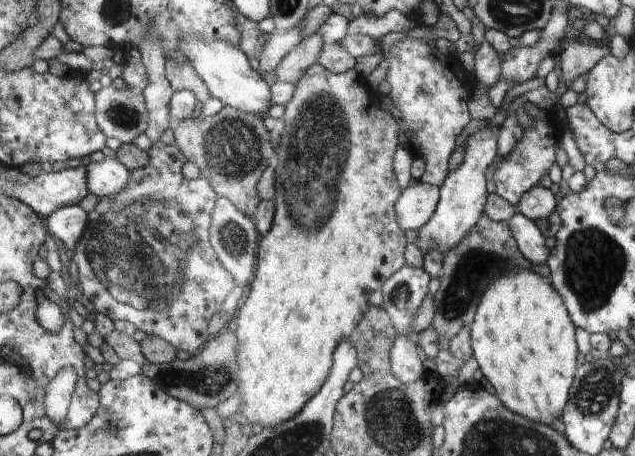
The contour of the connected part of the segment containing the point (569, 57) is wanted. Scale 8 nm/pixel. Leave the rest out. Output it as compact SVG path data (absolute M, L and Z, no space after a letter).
M570 42L567 48L556 56L560 81L569 87L579 76L591 73L600 61L609 55L609 42L603 44Z

